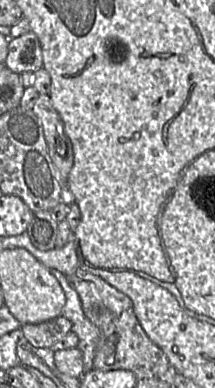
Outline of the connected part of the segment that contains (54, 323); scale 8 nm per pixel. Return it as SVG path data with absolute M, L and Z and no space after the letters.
M60 315L38 324L24 324L20 329L23 337L34 347L50 348L71 331L72 324L67 318Z

